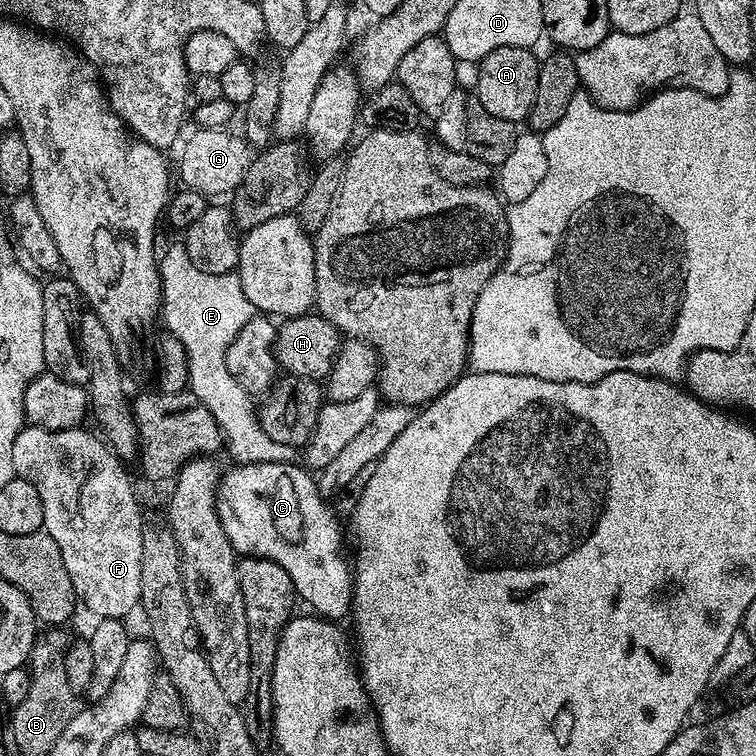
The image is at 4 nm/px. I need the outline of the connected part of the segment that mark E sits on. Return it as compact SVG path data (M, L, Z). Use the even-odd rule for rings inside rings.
M180 242L159 253L158 267L162 324L164 320L168 327L165 328L167 335L176 338L184 347L190 391L217 420L226 452L233 456L236 464L293 463L298 456L297 449L289 444L274 442L274 438L260 428L253 397L242 390L242 386L230 378L230 370L226 370L226 350L230 342L234 342L238 330L242 330L242 326L246 326L254 315L252 303L242 290L239 275L236 272L206 274L206 270L198 270Z

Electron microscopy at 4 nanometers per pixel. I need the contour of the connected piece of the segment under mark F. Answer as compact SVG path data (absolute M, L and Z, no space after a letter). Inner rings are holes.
M25 426L14 438L12 447L12 470L19 479L30 482L34 490L38 490L38 498L42 498L42 514L44 515L43 531L48 533L54 542L58 542L58 550L62 550L62 562L66 562L66 574L70 574L70 582L76 591L77 601L84 604L93 612L93 617L103 618L106 620L118 620L127 617L127 612L134 609L140 602L140 591L142 590L142 538L146 521L140 513L140 504L136 501L136 492L132 489L132 480L128 477L128 472L123 468L121 457L112 451L111 447L99 435L91 436L90 433L84 432L83 427L63 428L57 432L51 432L45 428L35 426Z

